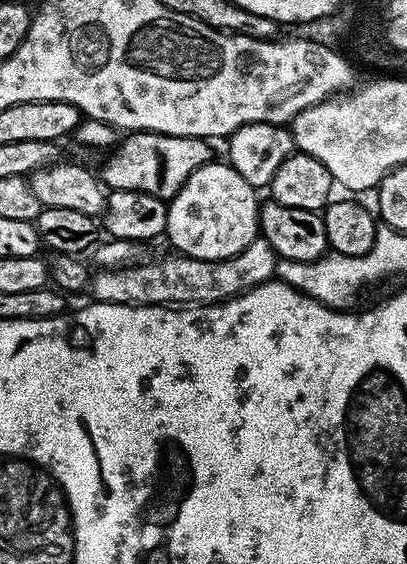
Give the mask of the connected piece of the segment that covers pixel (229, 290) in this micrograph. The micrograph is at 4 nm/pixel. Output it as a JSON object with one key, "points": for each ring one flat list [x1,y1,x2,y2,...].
{"points":[[262,237,246,245,242,253,225,259,192,259,189,255,171,254,165,259,149,258,133,267,97,270,90,279,91,298,97,303,130,303,137,307,222,303,260,283,269,282,275,276,278,258,276,251]]}

